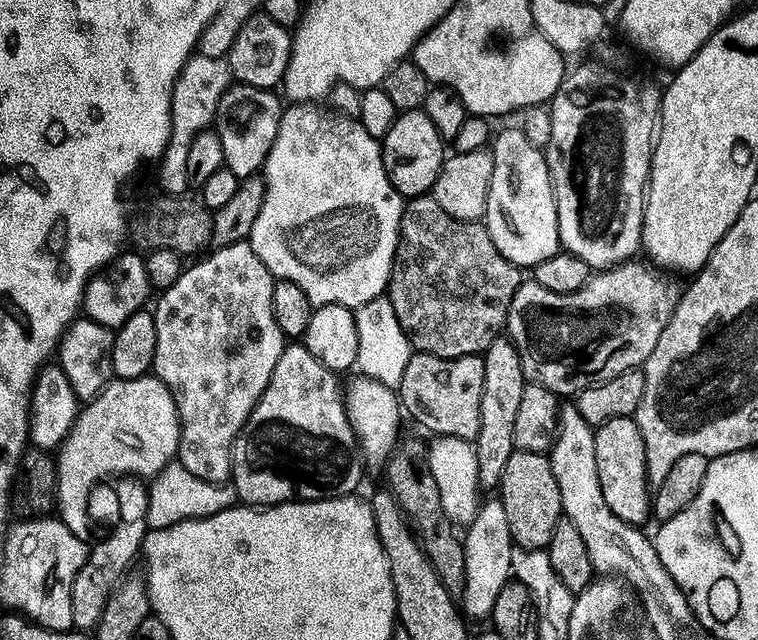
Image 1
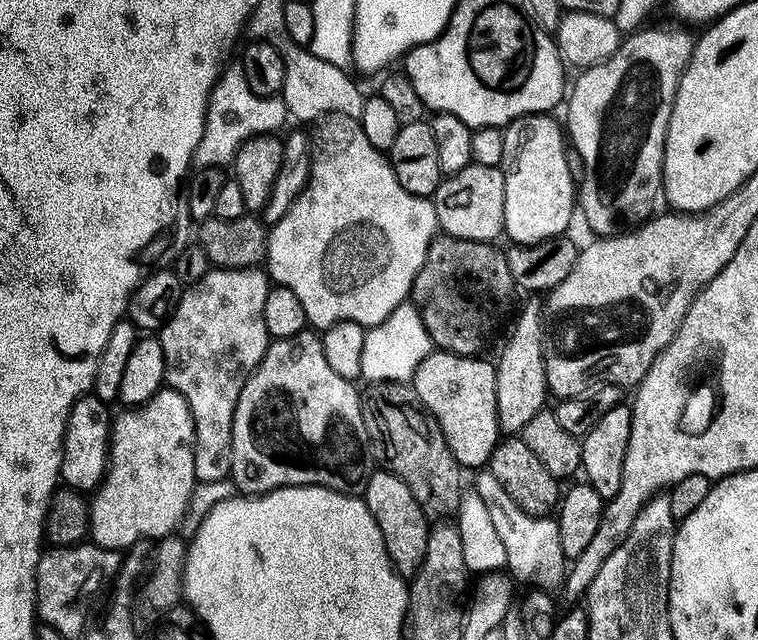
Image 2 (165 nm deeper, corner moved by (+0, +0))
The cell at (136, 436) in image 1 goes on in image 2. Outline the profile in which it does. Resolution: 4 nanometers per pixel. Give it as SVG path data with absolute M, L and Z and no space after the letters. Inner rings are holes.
M161 387L154 398L145 404L137 404L124 410L112 421L110 447L108 449L108 471L104 473L88 505L88 531L91 543L109 550L125 550L139 540L159 541L173 535L185 519L188 503L192 500L192 489L198 481L194 474L194 418L190 406L182 394L173 388Z

